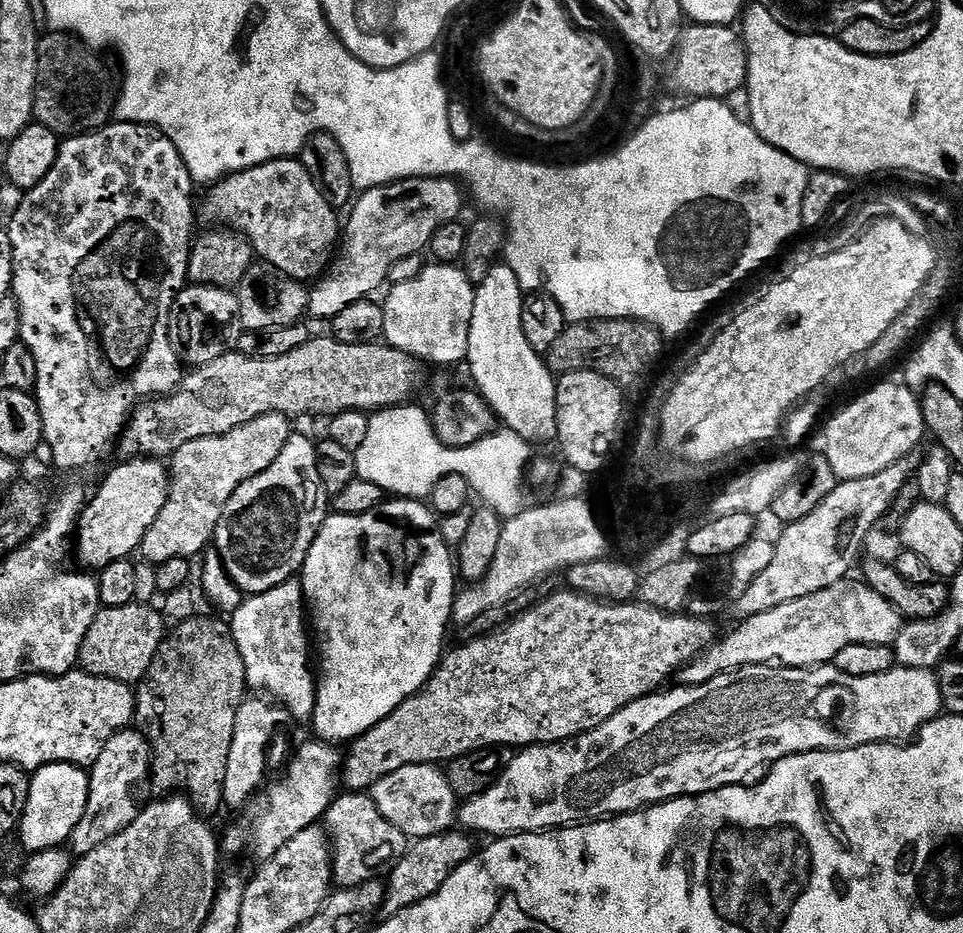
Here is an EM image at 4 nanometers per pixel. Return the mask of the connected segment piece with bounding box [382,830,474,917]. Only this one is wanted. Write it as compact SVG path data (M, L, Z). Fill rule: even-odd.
M449 830L439 832L433 836L419 837L415 842L409 843L406 854L387 873L384 884L384 902L382 912L385 917L398 914L426 898L430 898L444 885L446 878L458 866L462 866L474 854L472 848L473 837L464 830Z

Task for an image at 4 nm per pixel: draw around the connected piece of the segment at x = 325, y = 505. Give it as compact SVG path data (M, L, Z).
M293 434L289 436L286 446L282 446L282 454L278 454L278 458L274 458L274 462L270 466L266 466L266 470L262 470L262 474L258 474L254 478L242 482L242 486L238 486L238 490L234 490L234 494L230 494L230 502L226 502L226 510L222 510L222 518L218 518L218 526L216 527L216 535L214 537L214 551L220 556L221 564L234 586L240 588L241 593L247 594L248 596L257 596L266 590L274 590L274 586L278 586L282 582L293 579L293 577L303 569L304 563L306 562L306 554L310 550L314 538L320 532L320 527L324 525L329 512L330 497L328 493L324 491L322 478L318 474L316 444L314 440L311 440L308 436Z

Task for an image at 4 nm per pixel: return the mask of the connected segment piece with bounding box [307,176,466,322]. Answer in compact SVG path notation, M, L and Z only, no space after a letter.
M418 176L411 180L398 180L395 184L384 184L380 188L361 191L351 205L352 217L342 228L342 248L344 256L337 255L330 267L311 285L308 294L307 315L316 320L331 322L346 306L371 297L380 287L385 287L391 267L396 262L416 253L423 253L429 247L431 238L439 227L461 219L466 192L455 179L442 176Z

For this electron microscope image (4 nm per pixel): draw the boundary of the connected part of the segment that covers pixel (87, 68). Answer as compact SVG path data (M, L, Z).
M49 31L40 36L38 46L38 70L34 86L34 106L32 115L35 123L48 127L59 138L84 136L87 132L97 132L109 123L114 116L114 80L112 72L104 65L99 51L93 50L83 40L69 32Z

